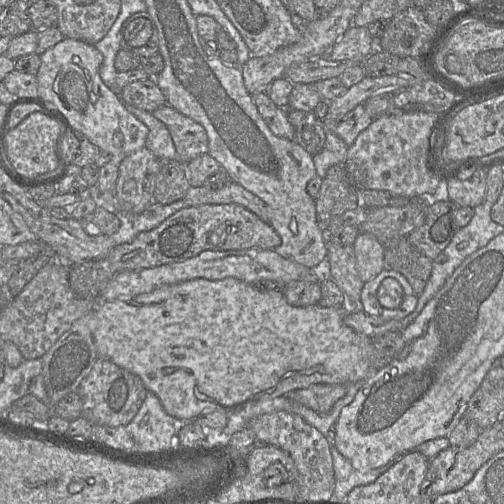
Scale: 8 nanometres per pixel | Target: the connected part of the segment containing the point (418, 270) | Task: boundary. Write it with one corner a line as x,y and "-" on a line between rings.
405,236
395,237
382,244
384,269
402,274
419,297
431,275
433,260
421,254

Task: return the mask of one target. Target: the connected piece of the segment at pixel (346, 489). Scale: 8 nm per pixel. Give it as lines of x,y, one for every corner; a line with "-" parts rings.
334,444
330,446
333,457
335,476
335,489
332,500
347,500
349,492
361,485
374,482
381,474
388,470
399,458
390,460
387,464
371,470
360,471
355,469
351,462
345,458

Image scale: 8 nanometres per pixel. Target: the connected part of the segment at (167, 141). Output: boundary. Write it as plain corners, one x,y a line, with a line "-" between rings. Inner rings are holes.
126,106
127,109
142,121
149,130
146,147
161,161
177,160
178,154
169,133
167,126
158,120
152,113
136,108

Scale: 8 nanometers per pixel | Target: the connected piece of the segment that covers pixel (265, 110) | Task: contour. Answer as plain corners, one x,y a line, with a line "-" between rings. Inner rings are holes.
265,92
251,96
271,132
278,137
294,140
295,131
288,121
287,109
276,106

